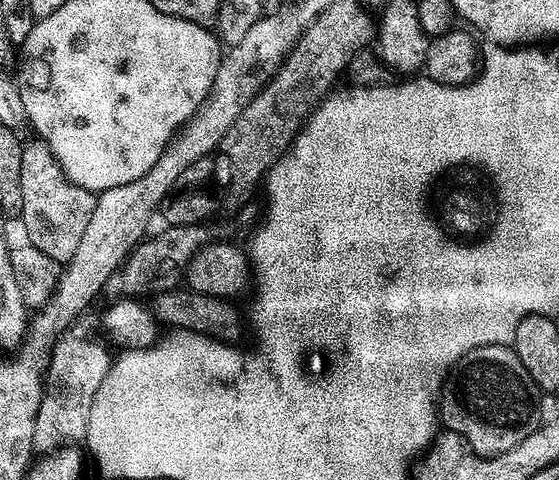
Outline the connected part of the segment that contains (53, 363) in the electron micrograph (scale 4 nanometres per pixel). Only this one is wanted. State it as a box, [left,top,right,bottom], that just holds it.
[32,330,114,454]

